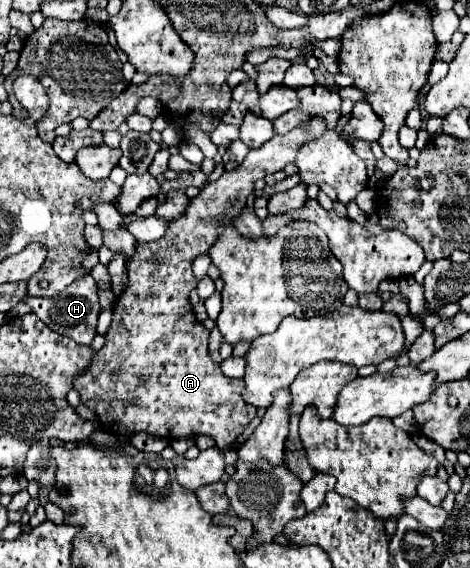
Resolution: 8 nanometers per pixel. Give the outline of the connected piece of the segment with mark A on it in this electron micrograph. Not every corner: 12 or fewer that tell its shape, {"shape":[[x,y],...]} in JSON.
{"shape":[[311,119],[249,151],[135,245],[105,345],[73,379],[103,431],[209,435],[241,401],[193,315],[195,255],[253,183],[293,163]]}

